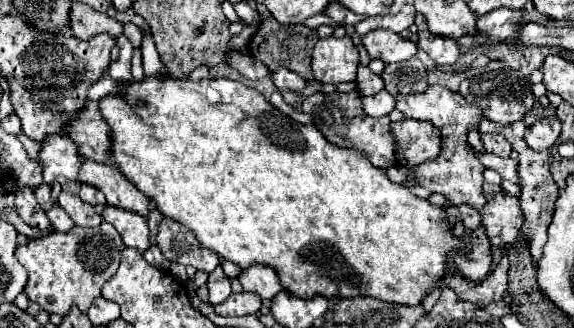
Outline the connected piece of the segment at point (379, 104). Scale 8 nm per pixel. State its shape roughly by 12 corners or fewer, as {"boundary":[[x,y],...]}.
{"boundary":[[380,90],[374,96],[362,96],[366,114],[380,118],[394,110],[390,92]]}

